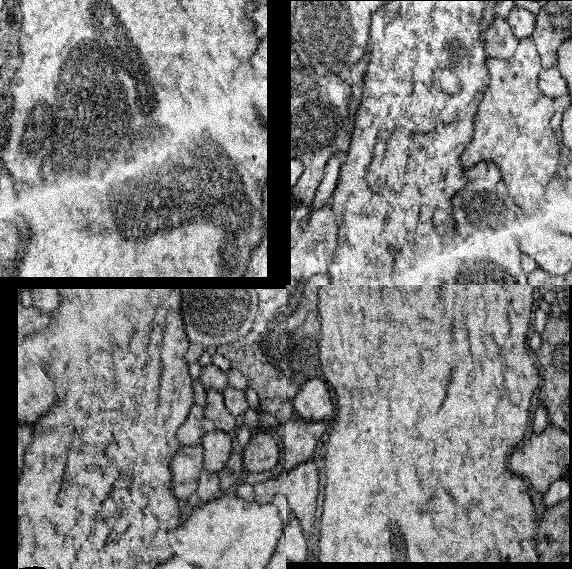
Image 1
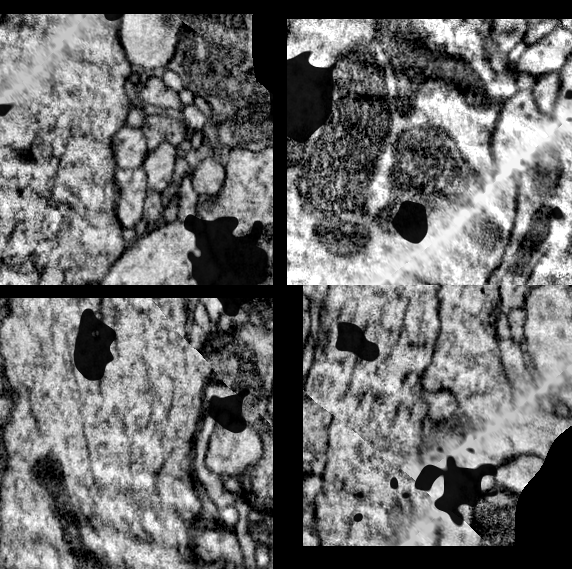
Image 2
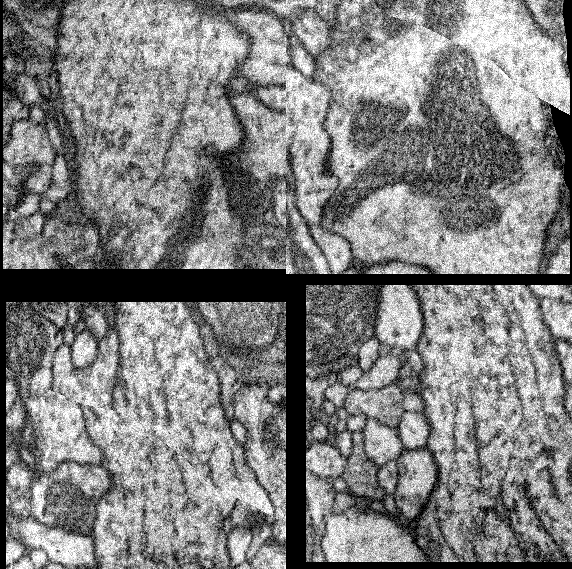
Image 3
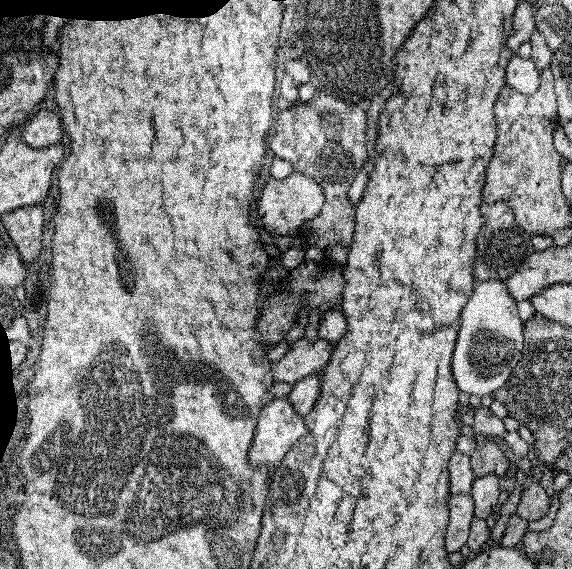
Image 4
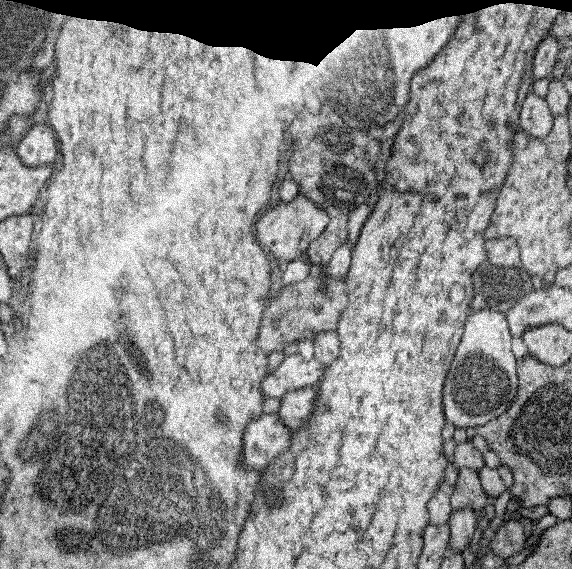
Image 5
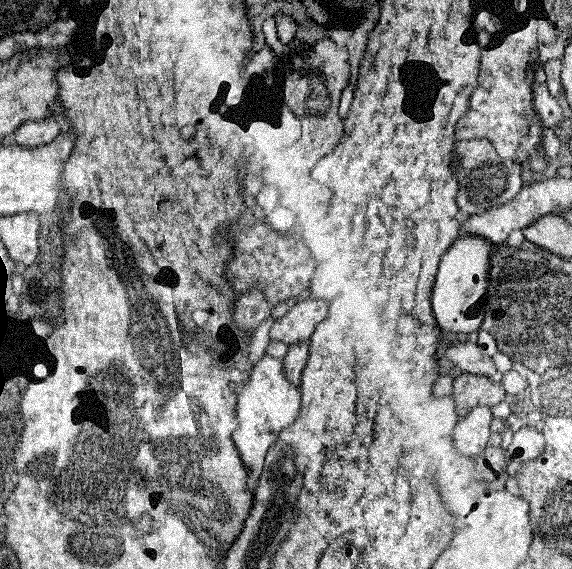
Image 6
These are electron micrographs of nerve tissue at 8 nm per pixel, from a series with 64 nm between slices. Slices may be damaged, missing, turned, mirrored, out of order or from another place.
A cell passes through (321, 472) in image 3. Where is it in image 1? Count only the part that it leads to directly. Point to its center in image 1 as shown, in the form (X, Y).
(261, 455)

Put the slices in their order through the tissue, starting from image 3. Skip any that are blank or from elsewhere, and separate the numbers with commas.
3, 6, 2, 4, 5, 1

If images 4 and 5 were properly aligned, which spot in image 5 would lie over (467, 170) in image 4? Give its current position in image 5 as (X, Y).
(473, 203)

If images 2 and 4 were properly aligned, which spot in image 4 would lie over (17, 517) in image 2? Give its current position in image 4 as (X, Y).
(74, 260)

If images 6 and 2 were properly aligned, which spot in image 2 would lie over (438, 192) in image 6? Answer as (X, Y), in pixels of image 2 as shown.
(399, 444)

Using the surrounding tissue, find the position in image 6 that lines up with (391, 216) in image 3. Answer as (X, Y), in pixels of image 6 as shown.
(167, 551)

